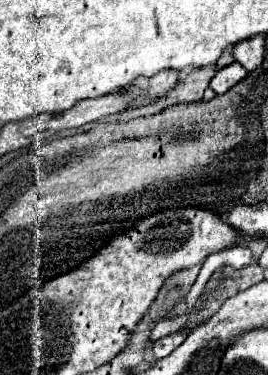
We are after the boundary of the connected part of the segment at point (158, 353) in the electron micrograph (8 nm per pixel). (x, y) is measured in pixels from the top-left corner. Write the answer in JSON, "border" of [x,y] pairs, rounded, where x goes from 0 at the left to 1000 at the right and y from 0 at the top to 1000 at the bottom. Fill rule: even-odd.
{"border":[[[657,888],[657,893],[619,893],[619,899],[590,904],[575,915],[575,952],[597,957],[597,952],[634,947],[687,909],[687,899],[694,899],[694,888]]]}

